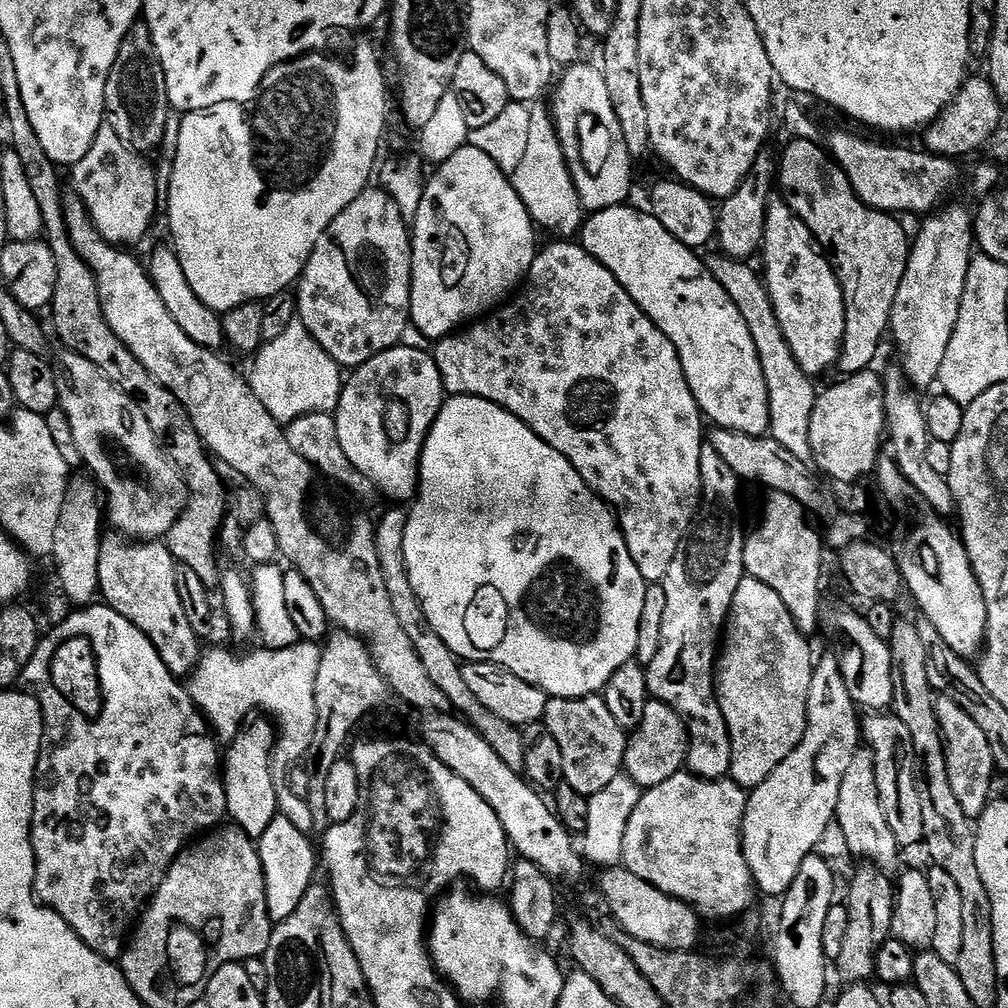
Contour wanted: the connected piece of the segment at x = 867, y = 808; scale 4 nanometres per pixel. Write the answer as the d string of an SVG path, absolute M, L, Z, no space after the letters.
M849 755L844 761L843 768L840 769L840 781L836 783L836 798L834 801L834 824L840 827L840 832L844 835L844 844L856 856L861 856L861 861L867 862L871 867L877 868L884 873L885 877L892 878L901 871L900 848L896 845L896 836L893 825L888 823L886 814L882 814L882 806L878 798L878 786L874 778L872 761L867 755Z

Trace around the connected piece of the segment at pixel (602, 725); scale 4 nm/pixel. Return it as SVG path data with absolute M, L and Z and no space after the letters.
M593 694L582 698L549 699L542 721L548 737L555 744L558 772L563 783L574 786L578 794L593 796L622 768L622 745L626 740L625 729L614 722L606 707L603 695Z

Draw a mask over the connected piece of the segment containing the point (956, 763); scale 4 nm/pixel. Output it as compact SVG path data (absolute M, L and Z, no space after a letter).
M939 695L934 701L935 718L938 720L940 742L944 747L946 778L954 798L962 806L962 810L970 818L979 817L980 812L988 804L989 797L980 793L980 775L984 772L984 760L989 759L990 749L986 742L986 734L975 724L974 718L968 714L949 696Z

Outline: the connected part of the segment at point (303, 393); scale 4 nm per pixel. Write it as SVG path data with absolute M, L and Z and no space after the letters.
M292 318L275 336L261 343L251 360L252 369L246 372L248 387L252 390L252 396L258 398L258 402L275 420L287 422L306 412L331 409L340 397L340 366L330 359L322 346L318 346L318 342L314 342L299 318Z

